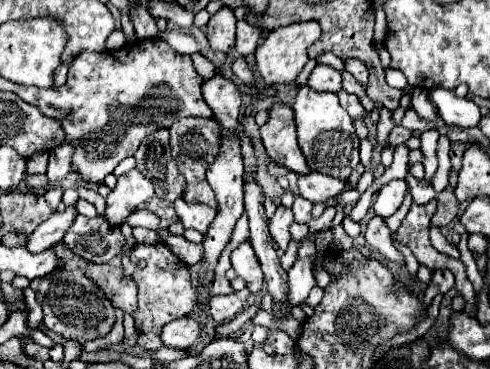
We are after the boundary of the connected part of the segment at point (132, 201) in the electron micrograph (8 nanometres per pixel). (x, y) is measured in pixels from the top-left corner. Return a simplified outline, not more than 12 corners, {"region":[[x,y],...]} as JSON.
{"region":[[132,169],[106,197],[112,227],[154,195],[152,181]]}

